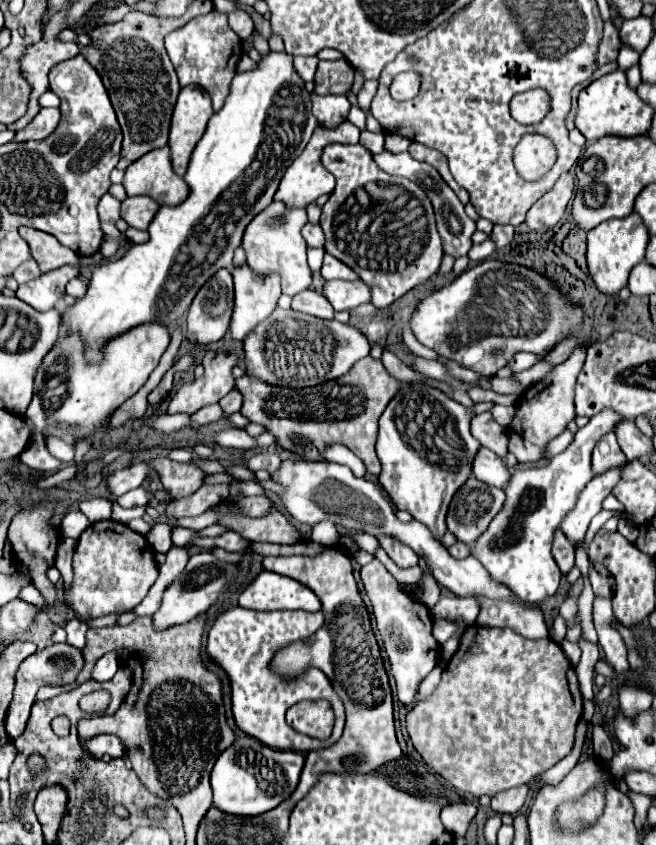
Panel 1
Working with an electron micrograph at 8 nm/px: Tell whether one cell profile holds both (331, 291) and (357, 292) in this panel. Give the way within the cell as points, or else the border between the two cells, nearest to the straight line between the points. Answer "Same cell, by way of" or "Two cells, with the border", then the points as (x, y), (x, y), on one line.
Same cell, by way of (336, 285)

